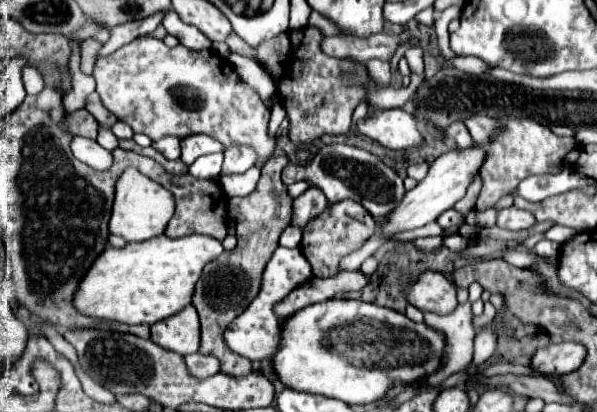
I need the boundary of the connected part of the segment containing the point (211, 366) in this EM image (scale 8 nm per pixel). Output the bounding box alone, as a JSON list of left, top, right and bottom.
[184,353,220,377]

